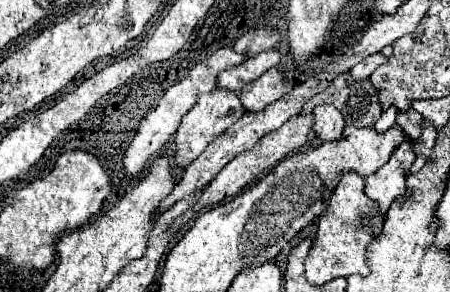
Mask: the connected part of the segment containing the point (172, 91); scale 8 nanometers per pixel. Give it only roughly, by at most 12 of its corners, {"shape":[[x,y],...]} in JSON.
{"shape":[[232,45],[192,67],[140,121],[124,159],[128,177],[164,151],[180,119],[244,63]]}

